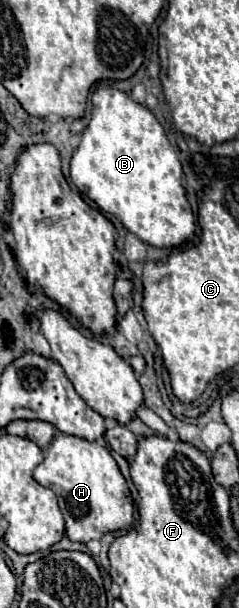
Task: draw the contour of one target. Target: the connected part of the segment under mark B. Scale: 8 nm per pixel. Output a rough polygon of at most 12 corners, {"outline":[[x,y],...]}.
{"outline":[[98,87],[72,183],[140,241],[192,241],[160,121]]}

